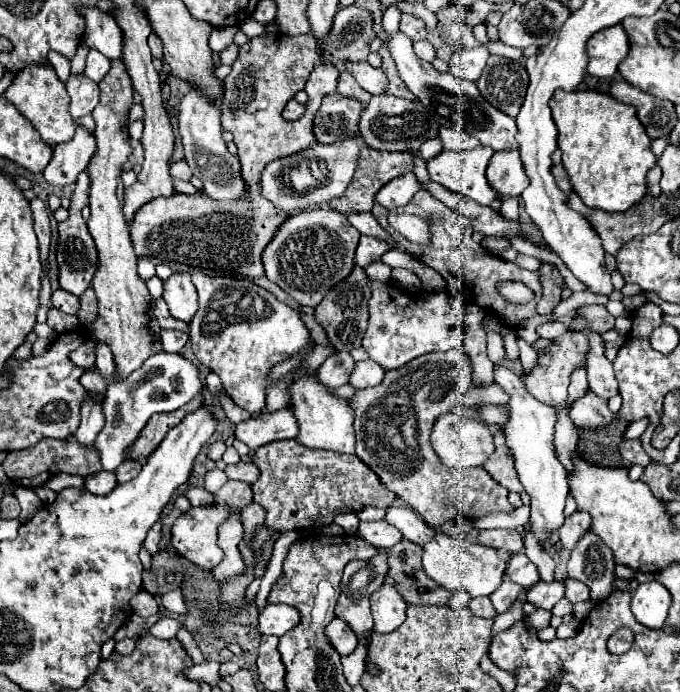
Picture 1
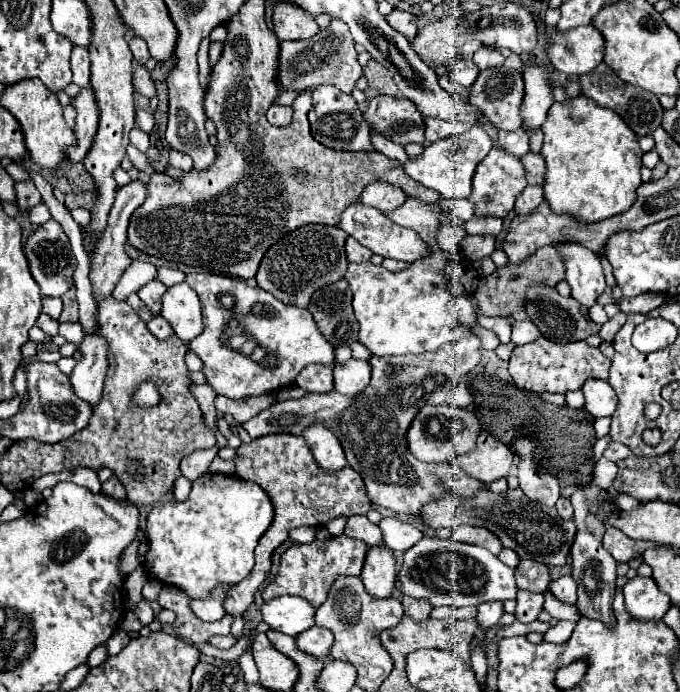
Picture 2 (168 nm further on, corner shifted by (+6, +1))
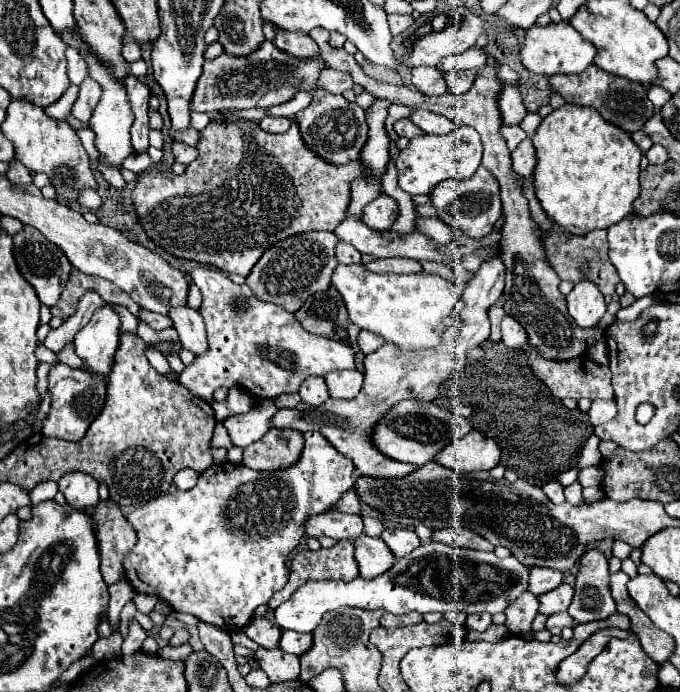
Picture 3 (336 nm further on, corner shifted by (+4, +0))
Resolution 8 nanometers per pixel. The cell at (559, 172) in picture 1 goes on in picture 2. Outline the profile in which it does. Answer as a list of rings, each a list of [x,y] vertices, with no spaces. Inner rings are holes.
[[[527,152],[525,156],[519,158],[523,168],[525,168],[525,178],[527,178],[527,184],[543,184],[543,174],[545,174],[545,162],[539,154],[535,152]]]

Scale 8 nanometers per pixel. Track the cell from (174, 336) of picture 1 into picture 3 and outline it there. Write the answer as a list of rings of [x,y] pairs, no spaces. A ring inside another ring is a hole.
[[[143,309],[141,313],[139,313],[139,319],[143,319],[143,321],[147,321],[155,331],[163,331],[163,329],[169,329],[169,327],[173,327],[173,321],[171,321],[171,317],[169,315],[159,315],[159,313],[151,313],[151,311],[147,311],[147,309]]]

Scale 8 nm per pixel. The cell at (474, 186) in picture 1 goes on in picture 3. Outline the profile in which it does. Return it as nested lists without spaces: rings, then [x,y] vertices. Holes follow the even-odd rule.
[[[459,125],[449,135],[423,135],[411,139],[409,147],[399,153],[399,187],[409,195],[429,195],[431,187],[437,183],[455,177],[455,179],[471,179],[477,167],[481,165],[483,145],[479,133],[473,127]]]

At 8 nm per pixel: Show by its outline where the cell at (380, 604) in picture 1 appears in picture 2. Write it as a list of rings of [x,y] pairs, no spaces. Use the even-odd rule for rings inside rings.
[[[369,546],[365,564],[361,570],[361,582],[365,590],[377,598],[389,598],[393,596],[393,586],[397,570],[395,570],[395,558],[389,548],[381,546]]]

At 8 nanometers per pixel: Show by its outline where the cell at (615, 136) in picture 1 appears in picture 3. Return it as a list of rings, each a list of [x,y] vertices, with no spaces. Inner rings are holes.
[[[565,103],[563,107],[551,111],[539,125],[533,145],[537,149],[537,167],[533,173],[535,195],[547,217],[565,227],[569,233],[585,235],[595,229],[607,229],[633,213],[633,201],[639,197],[639,161],[643,153],[633,143],[631,135],[619,131],[619,127],[611,127],[611,123],[591,111],[591,107]]]

